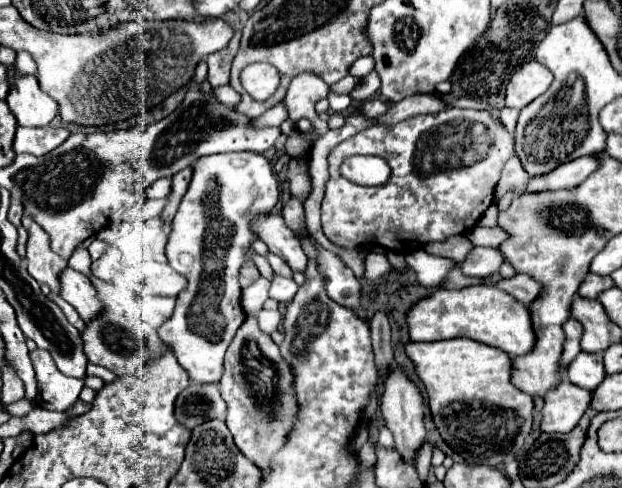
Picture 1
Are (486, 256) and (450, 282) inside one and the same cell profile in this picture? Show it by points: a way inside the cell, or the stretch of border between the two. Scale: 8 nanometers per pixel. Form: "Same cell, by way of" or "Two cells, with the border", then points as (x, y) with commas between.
Two cells, with the border (459, 266), (461, 268), (461, 271), (466, 276), (484, 279)

